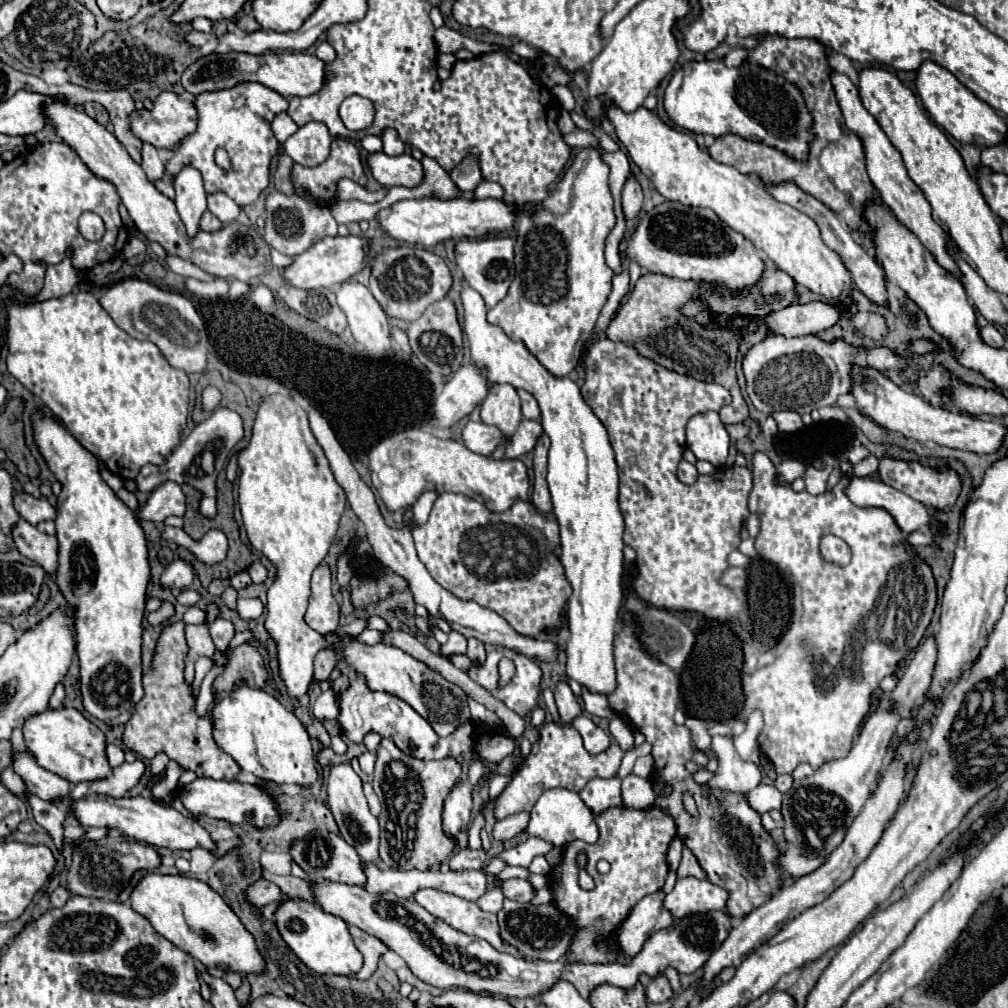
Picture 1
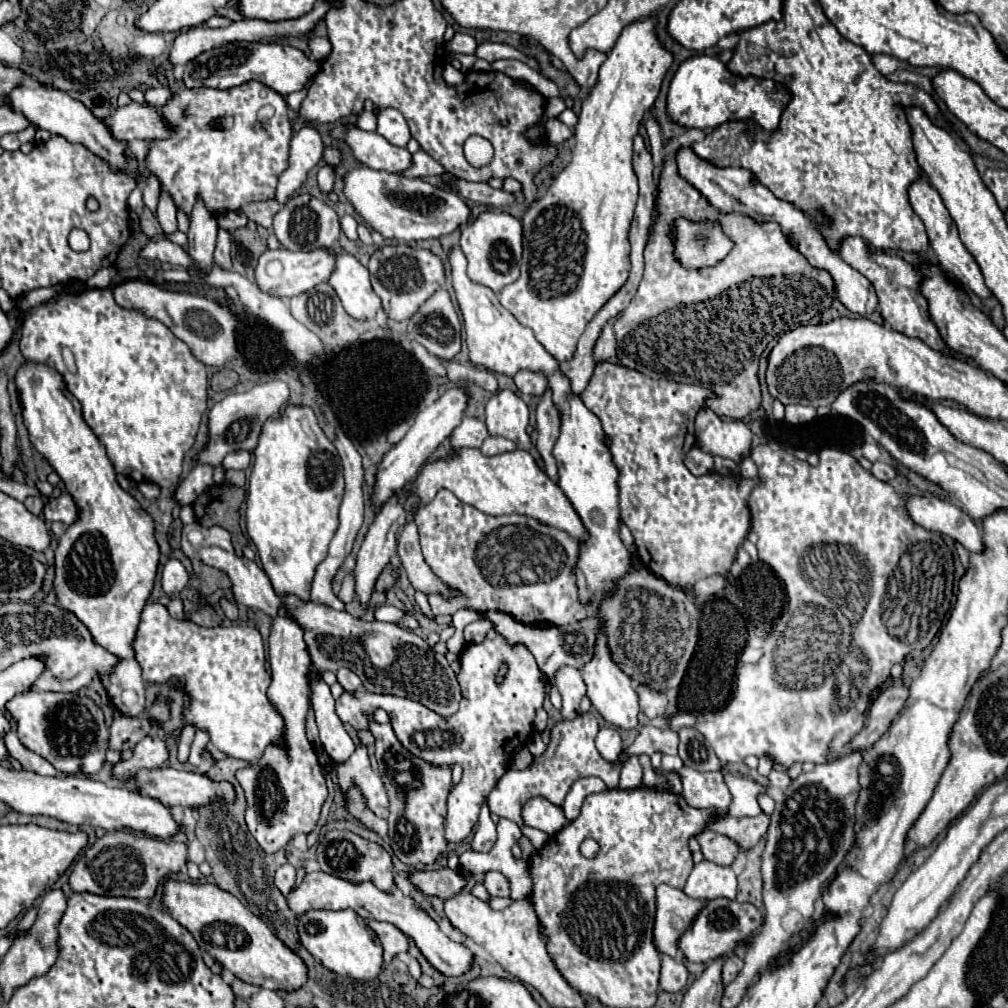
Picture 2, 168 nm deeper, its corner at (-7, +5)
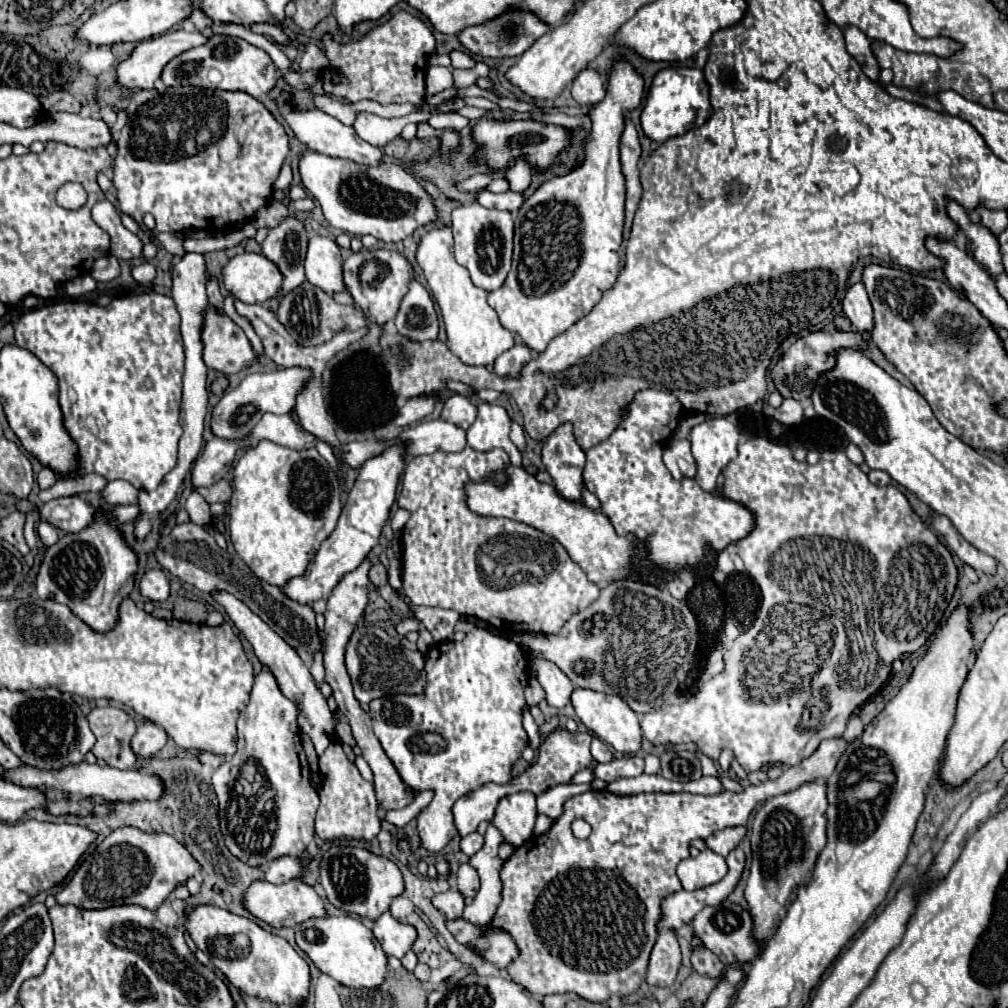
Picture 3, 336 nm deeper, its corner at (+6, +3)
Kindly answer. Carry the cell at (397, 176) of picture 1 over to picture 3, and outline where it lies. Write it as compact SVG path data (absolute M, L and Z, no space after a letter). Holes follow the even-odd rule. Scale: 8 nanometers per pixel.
M282 94L282 98L278 100L280 102L280 112L282 116L286 118L286 122L290 124L290 128L294 130L296 138L306 144L310 150L314 152L320 152L320 154L326 154L326 156L334 156L334 158L346 158L346 160L352 160L356 164L366 164L366 166L378 166L382 162L382 156L384 152L372 144L366 144L356 132L352 126L344 126L340 120L328 116L326 112L322 110L310 110L310 112L296 112L292 106L284 104L288 102L288 94Z

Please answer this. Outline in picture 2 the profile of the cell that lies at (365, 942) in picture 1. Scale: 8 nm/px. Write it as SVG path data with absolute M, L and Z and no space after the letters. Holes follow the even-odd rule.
M369 920L369 928L377 934L377 938L381 938L381 944L385 950L385 962L389 962L399 952L409 950L409 938L397 926L391 926L389 922Z

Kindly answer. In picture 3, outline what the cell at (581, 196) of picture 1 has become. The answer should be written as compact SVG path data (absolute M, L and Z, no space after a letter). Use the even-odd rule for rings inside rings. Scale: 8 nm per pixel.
M616 56L614 62L612 62L612 70L610 70L610 76L608 76L608 82L606 82L606 96L604 100L596 102L588 116L592 120L592 128L590 128L590 136L584 140L584 148L582 148L582 154L584 158L564 176L554 176L550 180L546 180L544 184L538 186L538 190L520 206L520 210L516 212L516 224L514 224L514 260L512 260L512 270L506 278L506 282L498 288L498 290L492 290L488 294L488 304L496 310L498 318L500 318L500 324L514 332L518 336L520 342L524 342L532 352L540 354L546 350L546 346L558 336L558 334L564 334L578 318L586 316L596 304L598 300L602 298L604 290L612 288L616 278L618 278L618 272L620 272L620 244L622 244L622 226L624 226L624 200L626 200L626 180L624 180L624 174L620 170L620 156L618 156L618 146L620 146L620 136L624 132L624 124L626 124L626 114L632 112L634 108L640 106L642 102L642 94L644 94L644 78L642 74L624 58L624 56Z

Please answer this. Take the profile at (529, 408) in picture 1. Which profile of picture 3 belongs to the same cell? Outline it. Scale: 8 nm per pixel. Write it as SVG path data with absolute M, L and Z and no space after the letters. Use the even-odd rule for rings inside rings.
M516 342L516 346L508 352L504 352L496 362L494 362L494 372L500 378L518 378L522 374L522 368L532 360L530 348L524 344Z

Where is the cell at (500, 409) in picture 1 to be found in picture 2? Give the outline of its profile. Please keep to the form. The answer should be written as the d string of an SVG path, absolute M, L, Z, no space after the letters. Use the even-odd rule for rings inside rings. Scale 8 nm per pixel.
M499 390L491 396L485 410L485 426L491 436L503 436L513 440L517 448L529 450L531 438L525 432L529 424L527 404L511 390Z

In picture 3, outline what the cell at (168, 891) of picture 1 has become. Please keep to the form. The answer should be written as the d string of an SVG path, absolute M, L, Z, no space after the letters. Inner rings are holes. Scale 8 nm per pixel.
M188 906L184 910L184 930L192 936L198 950L208 954L210 962L240 992L274 1004L298 1006L308 996L310 970L306 960L278 934L260 928L250 918L232 914L218 906Z

